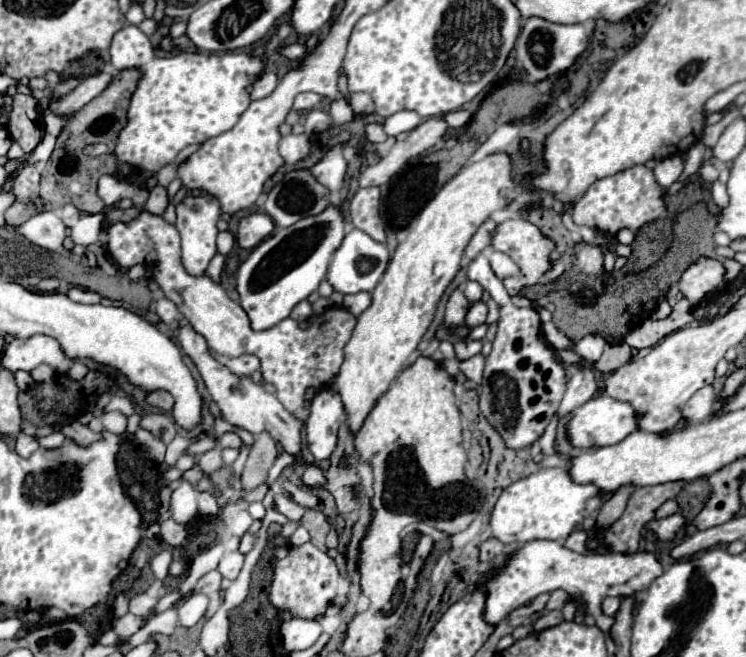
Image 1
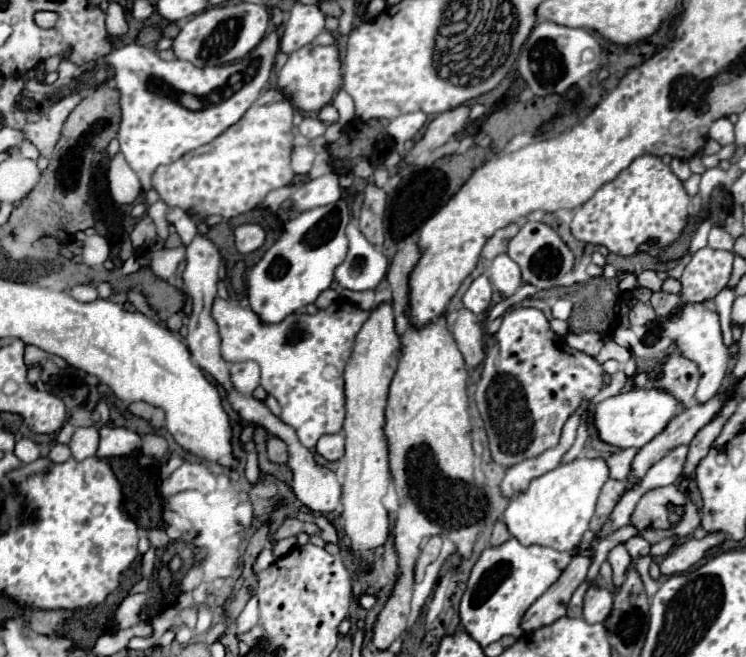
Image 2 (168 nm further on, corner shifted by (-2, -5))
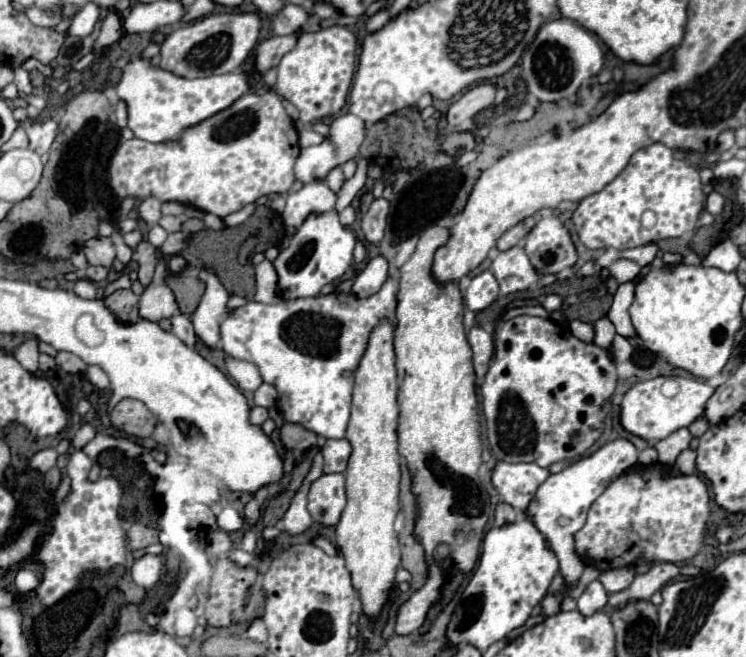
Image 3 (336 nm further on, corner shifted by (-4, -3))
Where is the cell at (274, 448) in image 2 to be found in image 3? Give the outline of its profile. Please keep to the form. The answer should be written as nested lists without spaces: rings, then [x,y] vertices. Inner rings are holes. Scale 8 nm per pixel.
[[[283,424],[279,430],[279,438],[285,450],[301,450],[301,452],[309,450],[317,442],[317,436],[313,432],[307,432],[299,424]]]

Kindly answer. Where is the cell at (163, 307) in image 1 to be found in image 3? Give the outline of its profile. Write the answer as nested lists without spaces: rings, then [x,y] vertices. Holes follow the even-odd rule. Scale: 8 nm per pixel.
[[[177,314],[177,316],[171,318],[171,324],[173,324],[173,330],[171,330],[171,332],[173,332],[175,336],[179,336],[187,346],[195,346],[197,336],[195,336],[195,332],[193,332],[193,324],[191,324],[189,316]]]

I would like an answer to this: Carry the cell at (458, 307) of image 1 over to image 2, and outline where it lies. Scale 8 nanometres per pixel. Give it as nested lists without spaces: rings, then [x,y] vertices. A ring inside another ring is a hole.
[[[463,308],[459,312],[457,322],[453,324],[453,338],[455,338],[469,370],[475,370],[485,358],[485,350],[483,350],[485,330],[481,326],[483,324],[481,324],[479,316],[469,312],[467,308]]]

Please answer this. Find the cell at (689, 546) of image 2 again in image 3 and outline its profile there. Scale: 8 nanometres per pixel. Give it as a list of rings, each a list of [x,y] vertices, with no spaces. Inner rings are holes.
[[[655,562],[645,574],[637,574],[633,584],[617,594],[609,594],[609,604],[605,612],[611,612],[611,608],[623,606],[627,600],[649,600],[657,590],[661,590],[669,580],[679,576],[679,566],[671,562]]]

